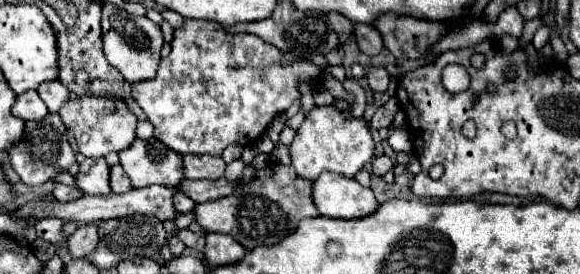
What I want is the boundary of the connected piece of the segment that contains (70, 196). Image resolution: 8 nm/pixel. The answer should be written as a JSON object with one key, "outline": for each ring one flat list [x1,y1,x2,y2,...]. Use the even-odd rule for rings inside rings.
{"outline":[[55,183,55,189,53,189,53,195,57,197,57,201,65,201,65,203,69,203,69,201,73,201,73,199,77,199,79,197,79,193,77,193,77,189,71,189,71,187,65,187,63,183]]}

